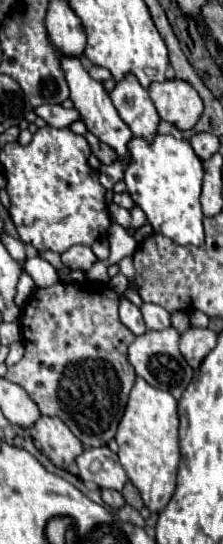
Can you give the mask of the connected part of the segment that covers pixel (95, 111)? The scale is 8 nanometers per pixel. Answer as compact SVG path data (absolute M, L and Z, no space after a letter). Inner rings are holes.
M60 54L60 66L64 70L66 82L70 86L70 100L74 102L74 108L80 112L80 120L86 124L86 128L104 144L108 144L114 152L116 152L116 160L110 166L100 166L100 178L124 178L124 170L132 164L130 158L130 150L128 150L128 142L132 140L132 132L128 130L128 126L122 122L122 118L118 116L116 108L112 106L112 100L108 96L108 92L104 90L102 82L96 82L90 78L88 70L84 68L82 60L76 56L66 56Z

